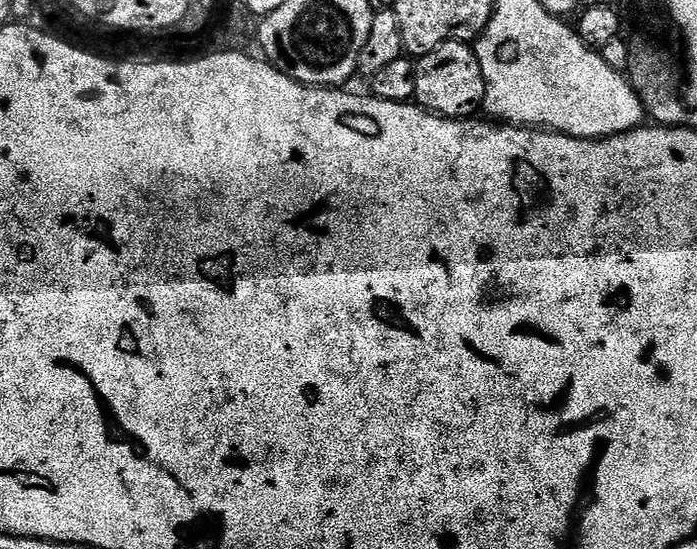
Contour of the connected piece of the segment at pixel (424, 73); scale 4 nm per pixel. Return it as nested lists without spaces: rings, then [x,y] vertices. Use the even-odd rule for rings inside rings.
[[[451,40],[430,54],[419,57],[415,65],[415,103],[425,112],[434,112],[437,116],[450,120],[463,120],[475,117],[481,111],[486,82],[482,78],[482,66],[476,57],[476,49],[471,43]]]

